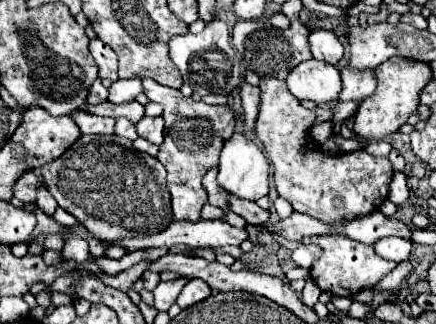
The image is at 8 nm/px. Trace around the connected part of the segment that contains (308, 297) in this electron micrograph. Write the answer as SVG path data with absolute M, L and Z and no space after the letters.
M306 279L306 285L304 285L304 289L302 289L302 301L308 305L308 307L314 307L314 303L318 301L318 297L320 297L320 287L316 287L316 283L312 283L312 279Z

